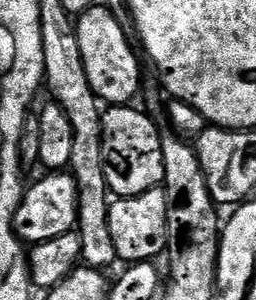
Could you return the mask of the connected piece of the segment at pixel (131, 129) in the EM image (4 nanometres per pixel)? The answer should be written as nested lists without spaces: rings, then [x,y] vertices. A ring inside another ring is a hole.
[[[110,105],[102,112],[102,136],[104,137],[104,177],[106,185],[111,196],[123,199],[124,197],[136,197],[140,193],[144,193],[153,187],[162,187],[164,181],[164,153],[162,152],[162,132],[159,131],[157,125],[150,120],[150,116],[145,110],[134,108],[134,105]]]

